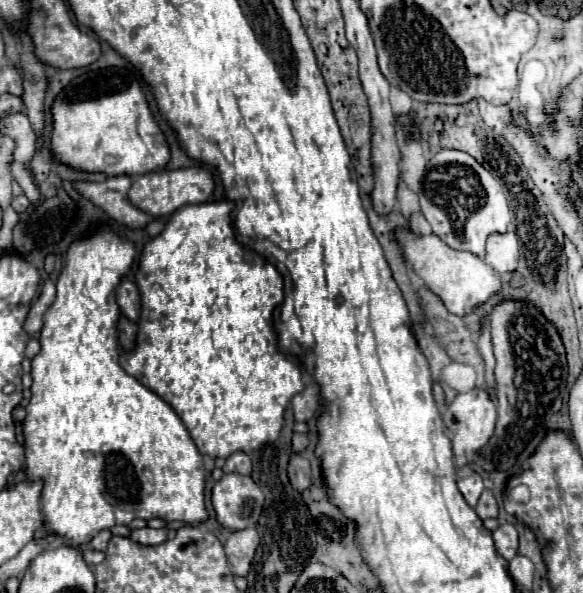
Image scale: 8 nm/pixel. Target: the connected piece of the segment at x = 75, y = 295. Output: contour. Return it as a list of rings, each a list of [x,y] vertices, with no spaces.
[[[108,227],[96,239],[88,239],[88,243],[72,243],[56,283],[56,301],[42,317],[42,349],[32,359],[32,397],[22,423],[26,477],[28,481],[44,481],[40,497],[42,525],[36,529],[34,539],[58,535],[70,539],[72,547],[82,547],[98,531],[128,525],[136,517],[144,521],[158,517],[190,525],[208,519],[204,507],[206,471],[186,427],[166,401],[140,385],[118,363],[116,321],[120,307],[116,305],[114,289],[132,263],[134,243],[108,231]]]

